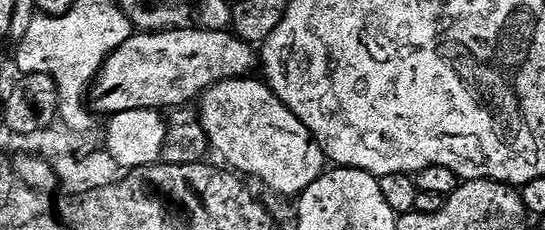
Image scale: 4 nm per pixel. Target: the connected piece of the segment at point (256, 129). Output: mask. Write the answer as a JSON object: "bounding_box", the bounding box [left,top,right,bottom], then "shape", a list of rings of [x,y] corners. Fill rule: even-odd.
{"bounding_box":[199,77,326,198],"shape":[[[235,77],[232,81],[212,85],[206,92],[200,94],[199,125],[208,137],[211,152],[213,154],[216,152],[225,161],[223,162],[225,166],[231,167],[237,174],[249,173],[250,176],[257,177],[266,188],[273,189],[284,197],[295,198],[326,171],[324,152],[316,144],[312,132],[279,101],[267,84],[260,79],[252,80],[248,77]]]}

